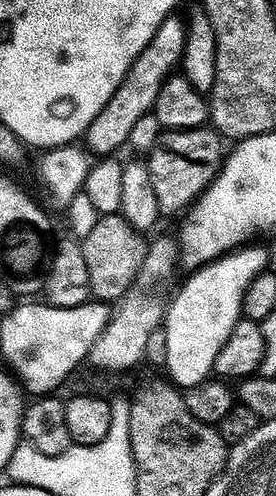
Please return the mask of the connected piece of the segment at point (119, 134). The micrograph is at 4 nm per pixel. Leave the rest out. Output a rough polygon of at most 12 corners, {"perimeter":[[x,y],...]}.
{"perimeter":[[166,19],[86,133],[94,156],[125,147],[180,70],[188,24]]}

